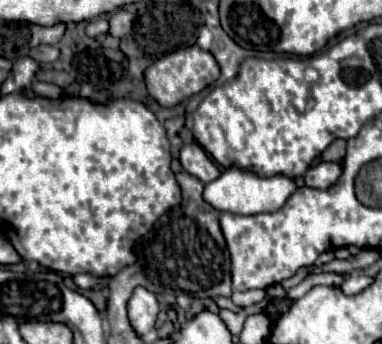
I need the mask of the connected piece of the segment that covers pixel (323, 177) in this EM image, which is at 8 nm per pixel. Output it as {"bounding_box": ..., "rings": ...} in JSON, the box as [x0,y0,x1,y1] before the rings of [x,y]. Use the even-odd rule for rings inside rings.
{"bounding_box":[305,161,343,189],"rings":[[[323,161],[305,173],[305,185],[313,189],[327,189],[341,177],[343,167],[333,161]]]}

